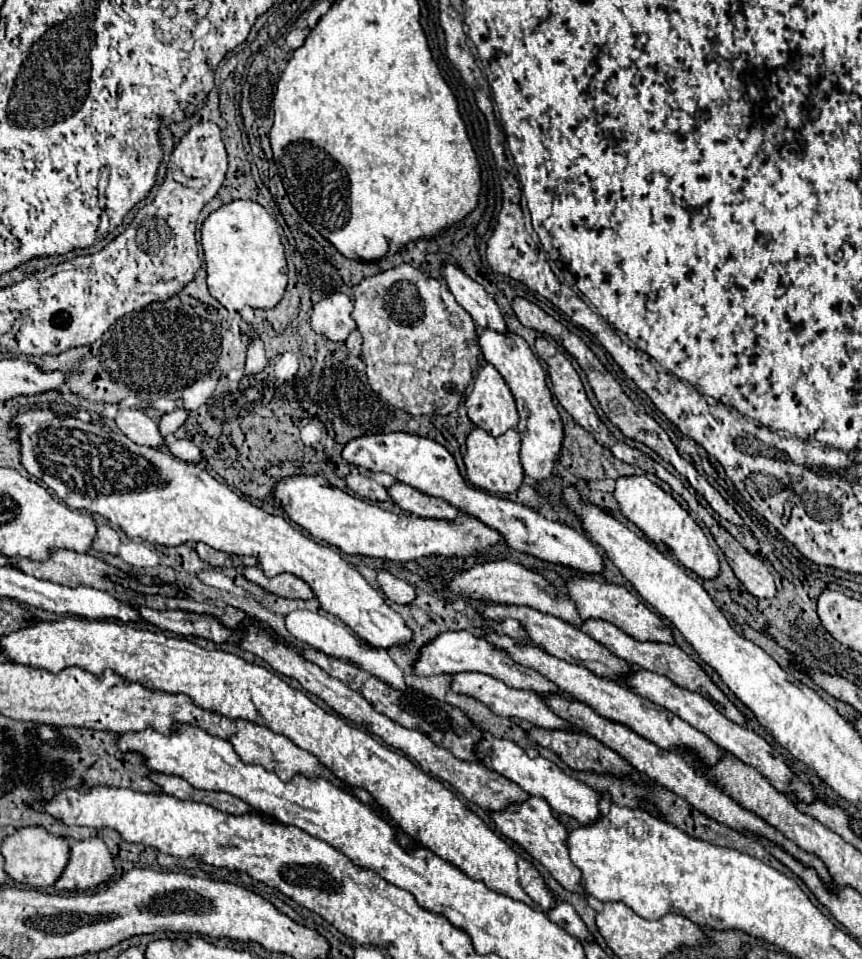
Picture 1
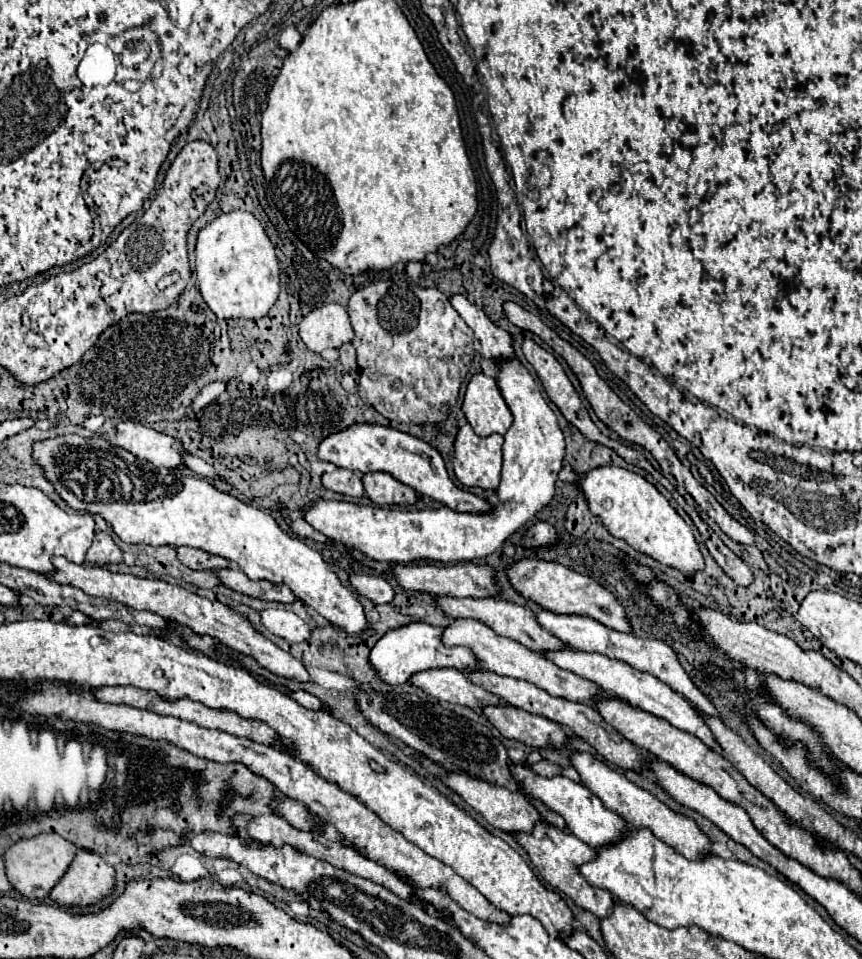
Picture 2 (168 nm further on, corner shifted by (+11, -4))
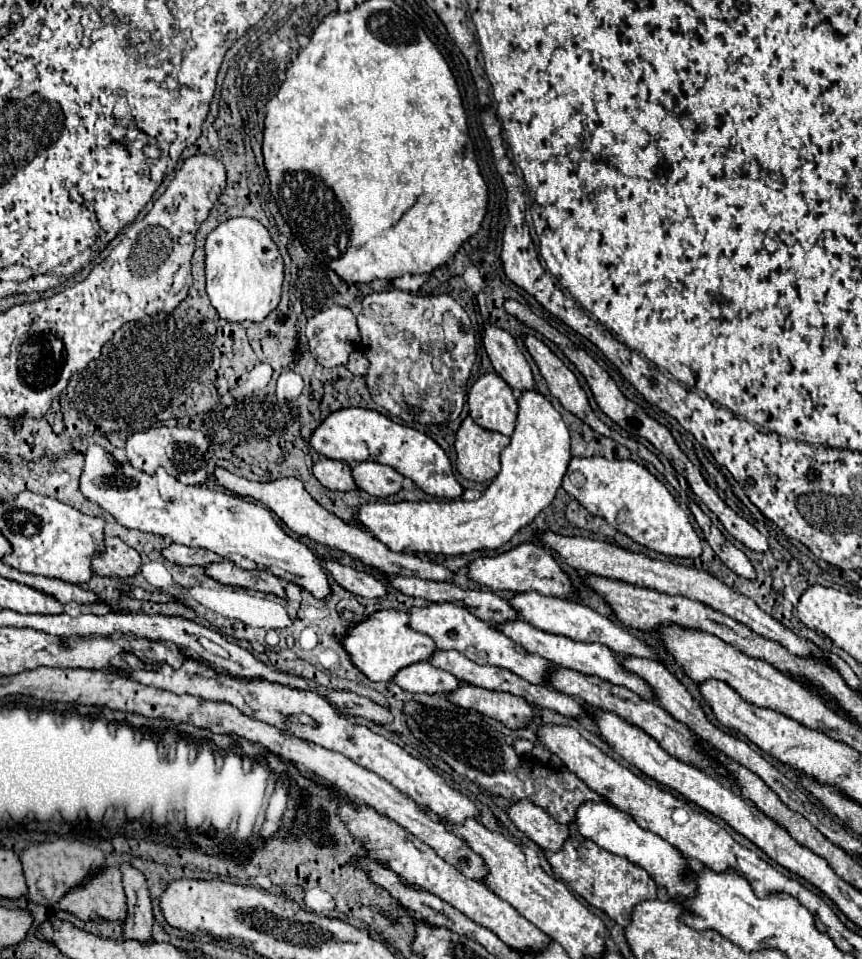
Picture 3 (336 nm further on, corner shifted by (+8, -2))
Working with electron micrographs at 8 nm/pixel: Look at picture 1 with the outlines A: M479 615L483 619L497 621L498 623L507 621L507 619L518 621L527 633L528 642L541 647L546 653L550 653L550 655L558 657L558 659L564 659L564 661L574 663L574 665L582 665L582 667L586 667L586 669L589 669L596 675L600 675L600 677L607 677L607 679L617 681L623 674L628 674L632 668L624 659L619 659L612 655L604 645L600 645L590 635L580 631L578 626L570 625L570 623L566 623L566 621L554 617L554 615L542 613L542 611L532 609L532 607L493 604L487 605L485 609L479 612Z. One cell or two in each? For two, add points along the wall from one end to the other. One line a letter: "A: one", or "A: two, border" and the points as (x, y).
A: one

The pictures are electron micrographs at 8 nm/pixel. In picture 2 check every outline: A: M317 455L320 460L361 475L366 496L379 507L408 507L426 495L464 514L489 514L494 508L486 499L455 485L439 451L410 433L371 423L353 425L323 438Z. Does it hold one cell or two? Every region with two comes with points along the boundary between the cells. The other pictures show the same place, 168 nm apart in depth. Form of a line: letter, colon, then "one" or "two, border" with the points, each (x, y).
A: two, border (361, 476), (367, 472), (388, 472), (400, 482), (410, 486), (421, 496)

